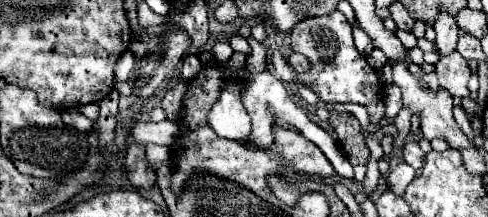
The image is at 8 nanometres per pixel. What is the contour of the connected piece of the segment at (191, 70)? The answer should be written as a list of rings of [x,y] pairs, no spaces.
[[[188,52],[182,64],[182,80],[190,82],[194,80],[194,76],[198,76],[198,56],[194,52]]]

